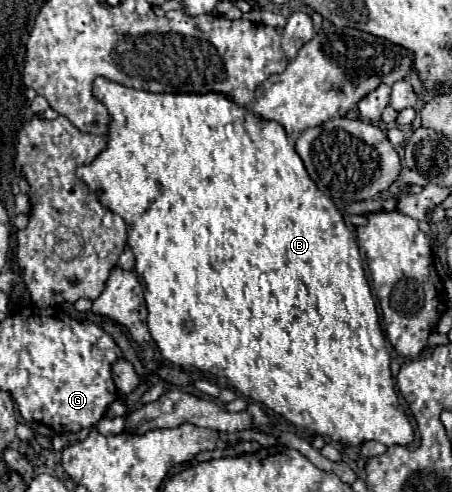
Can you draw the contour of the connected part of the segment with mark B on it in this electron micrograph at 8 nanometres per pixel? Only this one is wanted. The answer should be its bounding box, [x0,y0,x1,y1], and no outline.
[76,77,414,447]

